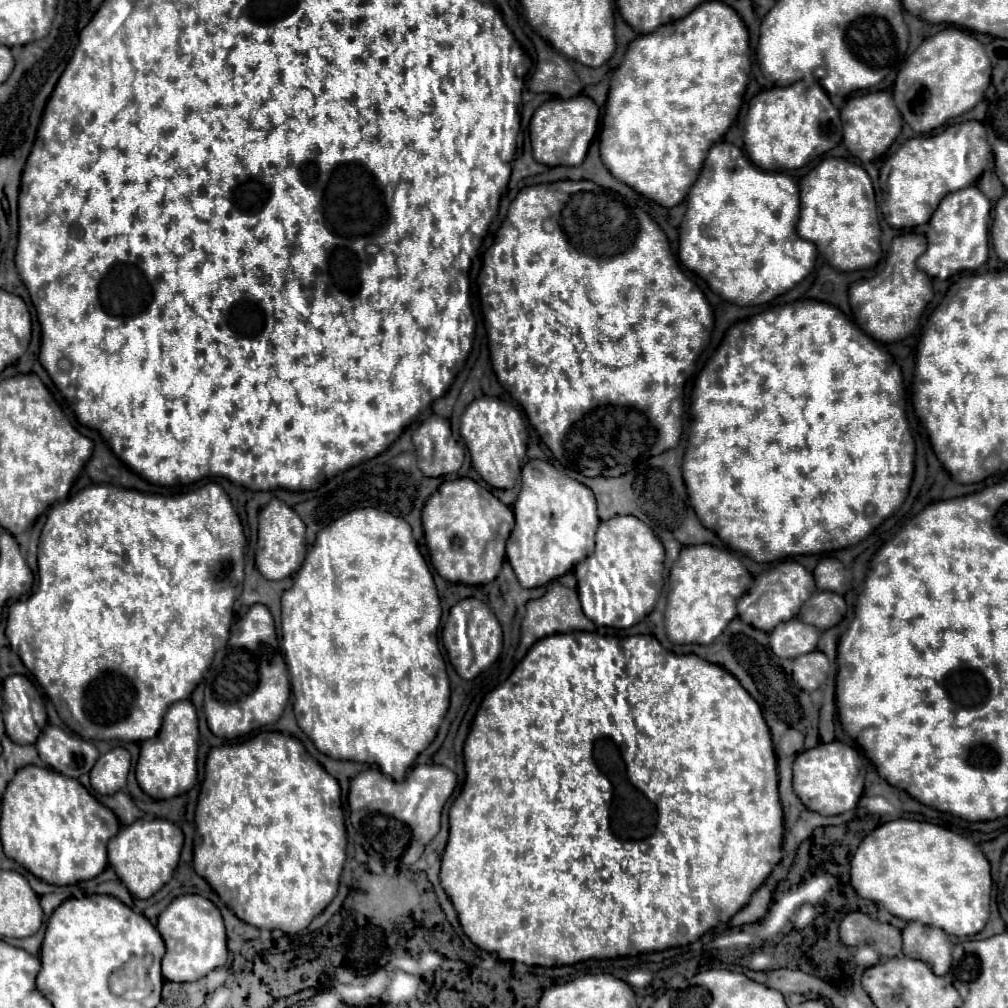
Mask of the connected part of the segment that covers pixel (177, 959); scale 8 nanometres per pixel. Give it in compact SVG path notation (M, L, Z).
M185 894L175 898L159 916L157 928L165 940L167 954L163 958L163 976L171 982L195 982L207 972L219 968L227 960L227 938L225 924L217 906L199 896Z

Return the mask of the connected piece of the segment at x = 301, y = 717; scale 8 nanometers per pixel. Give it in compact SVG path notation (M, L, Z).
M357 508L343 514L339 520L331 522L317 534L317 540L313 548L309 550L301 570L295 574L293 586L287 592L283 592L281 606L283 606L283 618L281 618L280 652L284 656L292 694L295 696L293 712L295 712L299 728L313 740L317 750L323 752L325 756L335 758L335 760L377 764L383 774L391 776L393 780L403 780L403 776L407 774L415 758L437 736L439 724L443 722L449 708L449 680L445 674L445 662L439 654L437 636L435 636L435 632L439 630L439 620L441 620L439 594L437 594L433 576L429 572L429 566L423 554L419 552L417 542L411 534L411 526L403 518L397 518L377 508Z

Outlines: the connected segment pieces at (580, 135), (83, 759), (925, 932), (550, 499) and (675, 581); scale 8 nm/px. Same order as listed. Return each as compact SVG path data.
M581 94L569 100L555 98L545 104L541 104L529 124L529 136L531 136L531 148L537 162L547 166L577 166L583 162L589 142L593 140L597 132L597 120L599 120L599 108L597 104Z
M45 726L35 746L45 764L71 778L89 774L99 756L91 742L59 726Z
M909 922L903 928L903 954L923 960L939 976L949 972L951 948L953 944L941 928L921 922Z
M529 460L521 472L521 492L513 504L515 526L506 544L506 557L515 570L515 576L523 588L543 586L575 568L595 548L595 532L599 526L595 494L581 482L559 472L553 464L543 460Z
M711 544L685 546L669 572L665 630L675 644L711 644L737 616L737 600L749 590L751 574L727 550Z

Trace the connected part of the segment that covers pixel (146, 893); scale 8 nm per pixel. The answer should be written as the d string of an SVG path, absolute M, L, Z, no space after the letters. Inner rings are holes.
M139 818L129 826L123 826L117 836L107 844L109 864L117 872L119 880L129 888L135 898L149 898L163 884L167 884L177 868L183 846L183 832L169 820L145 820Z

